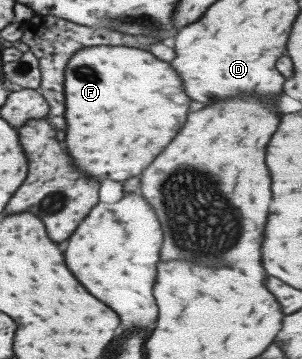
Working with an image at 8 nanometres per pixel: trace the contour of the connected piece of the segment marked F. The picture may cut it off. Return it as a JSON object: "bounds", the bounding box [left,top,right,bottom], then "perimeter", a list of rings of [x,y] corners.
{"bounds":[63,45,189,181],"perimeter":[[[120,45],[82,47],[67,60],[63,70],[64,113],[67,123],[65,149],[79,171],[95,179],[125,181],[139,175],[153,157],[175,137],[189,111],[189,99],[181,89],[181,79],[169,62],[155,59],[139,48]]]}

